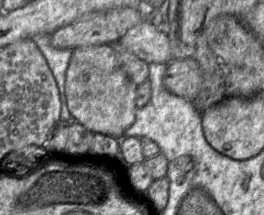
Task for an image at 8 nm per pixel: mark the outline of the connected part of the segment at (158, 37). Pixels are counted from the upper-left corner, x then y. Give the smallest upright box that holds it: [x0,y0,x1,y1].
[118,21,173,64]

